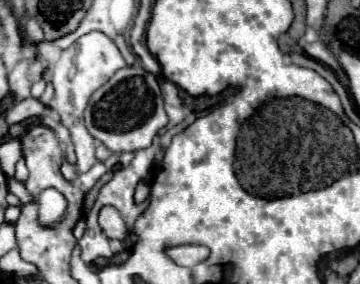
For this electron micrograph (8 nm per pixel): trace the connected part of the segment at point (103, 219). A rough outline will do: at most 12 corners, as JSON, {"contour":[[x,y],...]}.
{"contour":[[116,208],[100,210],[100,228],[108,238],[128,234]]}

